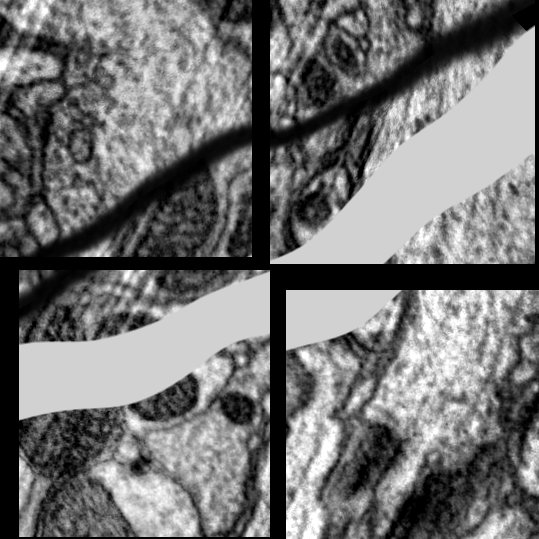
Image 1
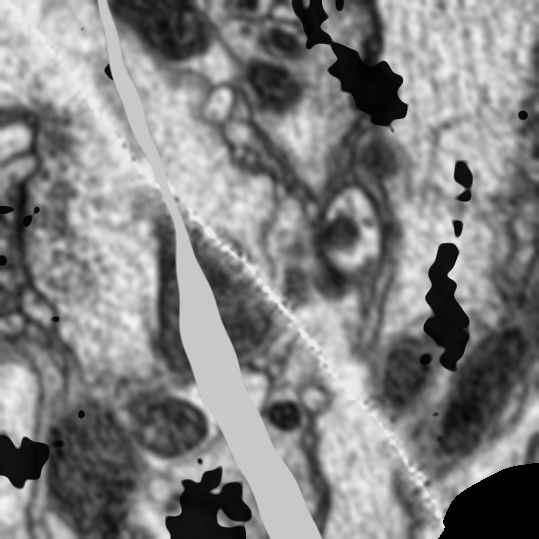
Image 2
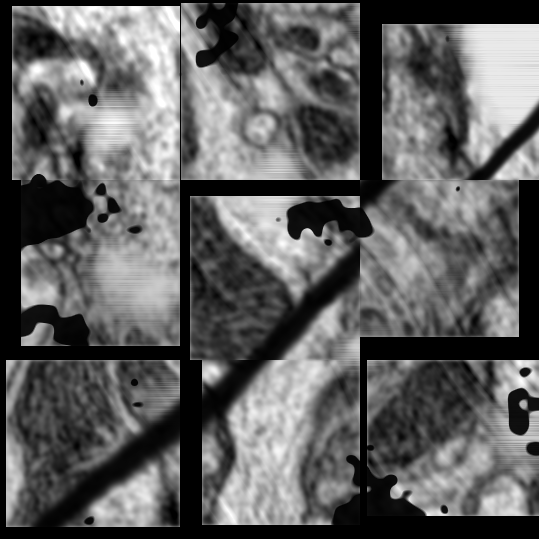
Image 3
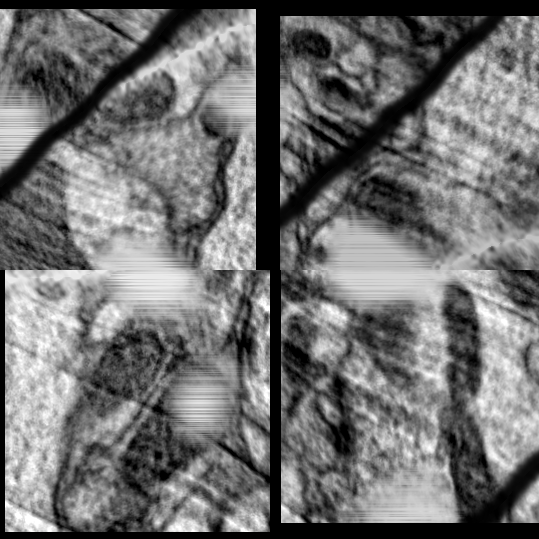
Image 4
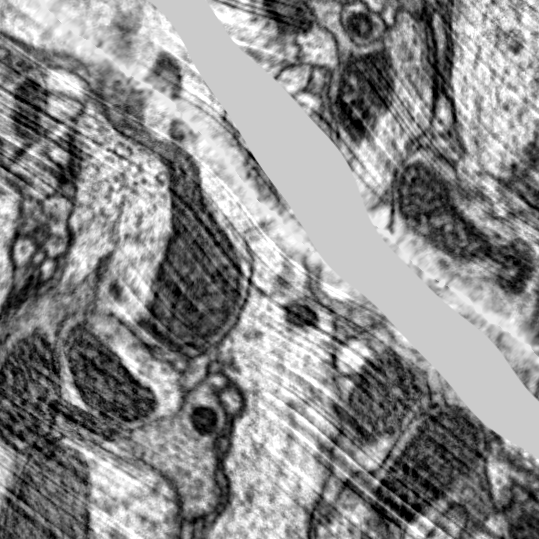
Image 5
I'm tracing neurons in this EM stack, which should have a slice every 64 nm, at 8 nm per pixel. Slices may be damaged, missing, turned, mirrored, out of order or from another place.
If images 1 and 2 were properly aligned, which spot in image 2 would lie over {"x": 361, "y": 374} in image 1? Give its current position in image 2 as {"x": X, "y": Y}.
{"x": 362, "y": 308}

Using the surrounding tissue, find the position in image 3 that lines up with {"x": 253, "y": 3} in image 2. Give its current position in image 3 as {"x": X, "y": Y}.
{"x": 314, "y": 40}

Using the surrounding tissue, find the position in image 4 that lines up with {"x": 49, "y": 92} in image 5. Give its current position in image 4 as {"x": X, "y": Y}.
{"x": 319, "y": 324}

